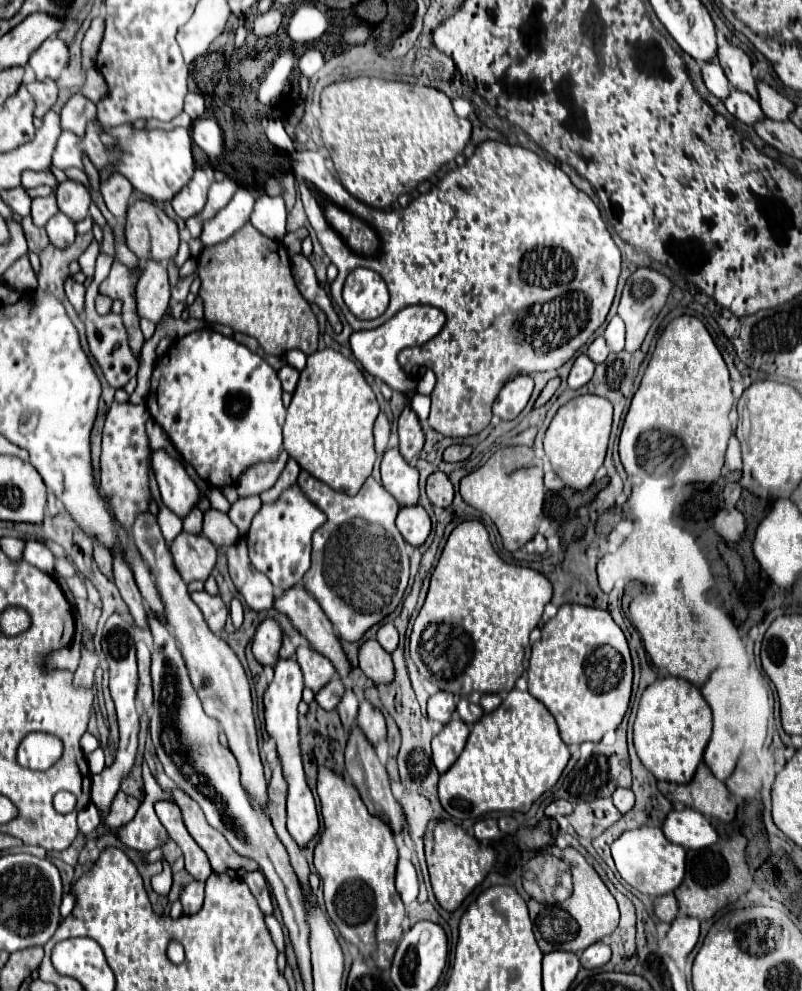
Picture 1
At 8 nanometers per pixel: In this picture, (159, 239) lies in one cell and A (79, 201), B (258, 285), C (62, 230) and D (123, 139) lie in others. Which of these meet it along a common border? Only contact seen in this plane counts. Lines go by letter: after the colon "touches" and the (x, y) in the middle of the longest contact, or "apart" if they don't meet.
A: apart
B: apart
C: apart
D: touches (149, 199)

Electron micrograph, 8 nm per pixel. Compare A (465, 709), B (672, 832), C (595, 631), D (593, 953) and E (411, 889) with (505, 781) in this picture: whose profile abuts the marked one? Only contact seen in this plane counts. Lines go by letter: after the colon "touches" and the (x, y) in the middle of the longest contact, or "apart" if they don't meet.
A: touches (476, 721)
B: apart
C: touches (552, 716)
D: apart
E: apart

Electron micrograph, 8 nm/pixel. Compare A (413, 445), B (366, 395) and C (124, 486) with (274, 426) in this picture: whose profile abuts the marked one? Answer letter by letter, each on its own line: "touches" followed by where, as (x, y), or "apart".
A: apart
B: touches (281, 429)
C: touches (147, 409)

